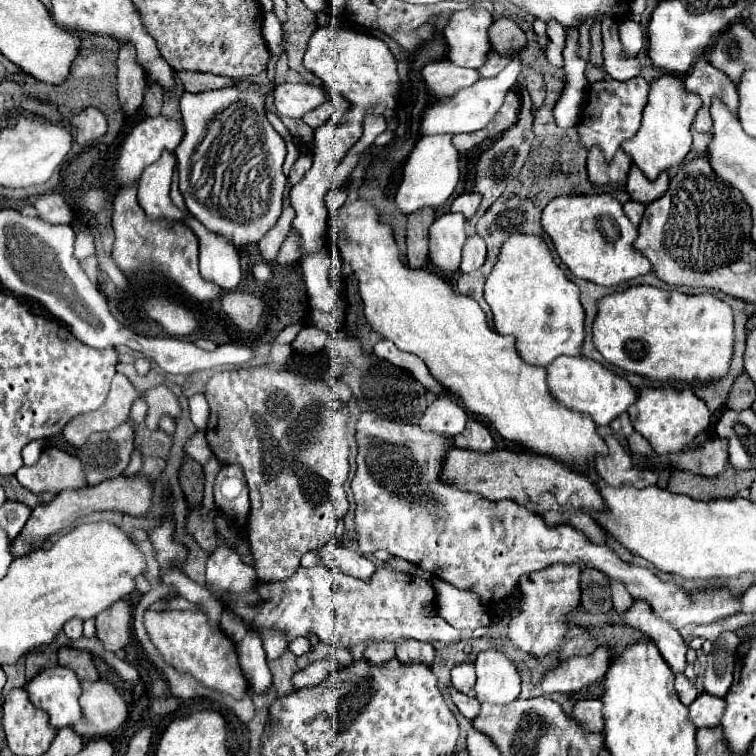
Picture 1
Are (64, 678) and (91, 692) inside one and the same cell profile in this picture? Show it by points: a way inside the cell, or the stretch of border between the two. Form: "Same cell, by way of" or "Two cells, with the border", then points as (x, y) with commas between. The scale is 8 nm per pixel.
Two cells, with the border (73, 727), (75, 725), (80, 725), (80, 723), (83, 722), (83, 713), (79, 702), (80, 697), (82, 696), (81, 682)

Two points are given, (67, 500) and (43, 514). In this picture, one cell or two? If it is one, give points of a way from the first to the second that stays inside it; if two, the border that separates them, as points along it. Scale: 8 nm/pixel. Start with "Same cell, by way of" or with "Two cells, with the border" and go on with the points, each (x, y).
Same cell, by way of (55, 509)

